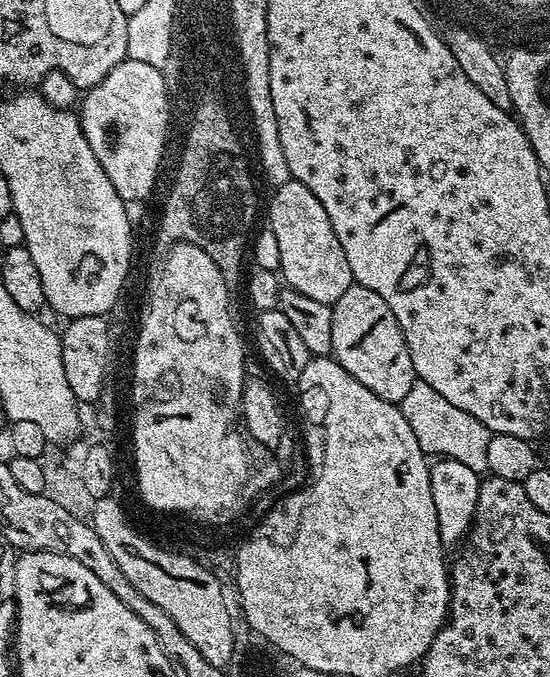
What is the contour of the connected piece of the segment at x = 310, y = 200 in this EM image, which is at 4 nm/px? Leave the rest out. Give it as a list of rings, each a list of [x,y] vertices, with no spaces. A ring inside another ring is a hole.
[[[287,180],[272,195],[266,222],[278,241],[281,279],[300,294],[309,295],[323,304],[336,304],[354,281],[350,262],[346,262],[346,253],[338,243],[334,226],[330,226],[326,210],[318,198],[297,180]]]

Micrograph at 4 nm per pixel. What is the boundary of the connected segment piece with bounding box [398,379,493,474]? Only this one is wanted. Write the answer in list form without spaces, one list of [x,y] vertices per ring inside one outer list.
[[[419,379],[410,386],[406,398],[400,400],[398,407],[410,430],[414,430],[414,438],[418,438],[418,446],[422,446],[425,456],[462,462],[470,466],[470,470],[481,474],[488,472],[486,446],[490,446],[493,433],[482,426],[482,422],[478,422],[474,414],[458,410],[458,406],[446,402],[446,398],[442,398],[442,394],[434,390],[434,386],[426,386],[426,382]]]

